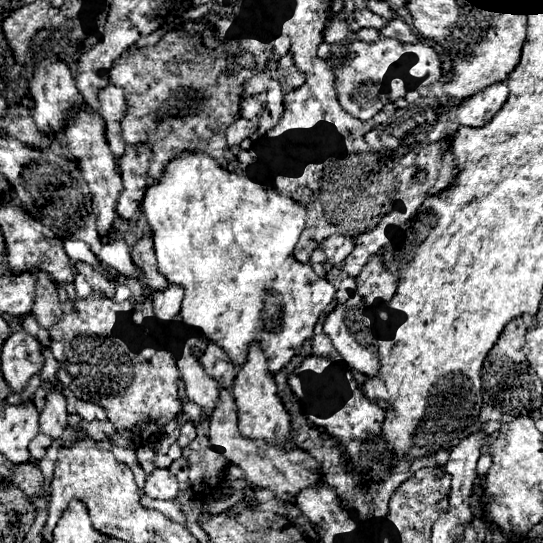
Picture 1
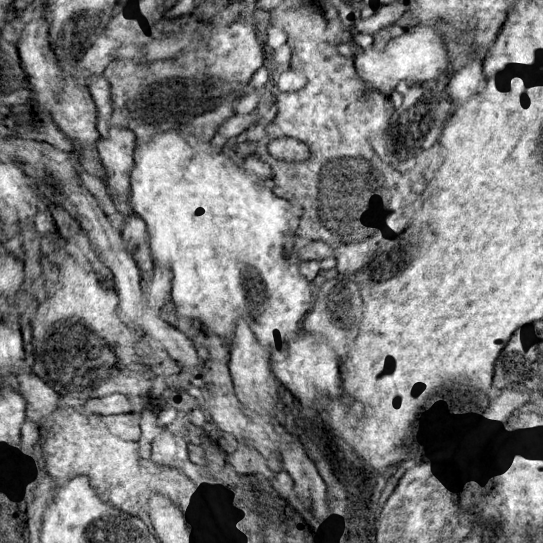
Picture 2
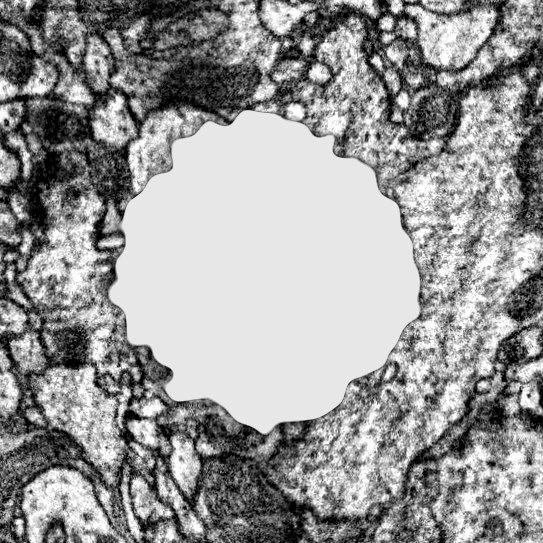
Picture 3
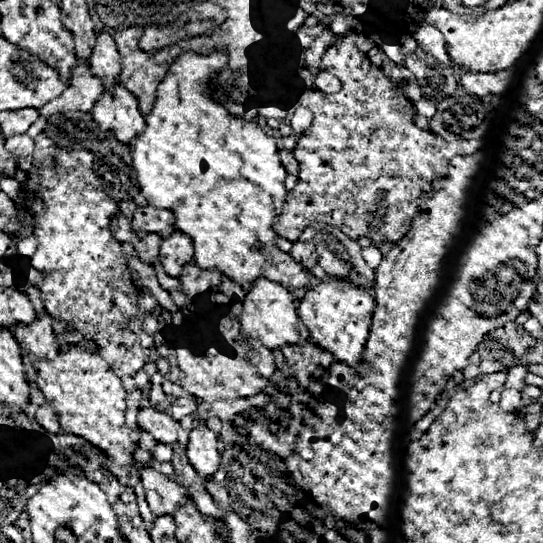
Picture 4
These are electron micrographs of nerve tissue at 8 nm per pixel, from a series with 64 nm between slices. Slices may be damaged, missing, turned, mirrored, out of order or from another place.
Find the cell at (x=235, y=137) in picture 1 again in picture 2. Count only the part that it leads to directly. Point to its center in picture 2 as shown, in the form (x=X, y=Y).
(x=238, y=124)

